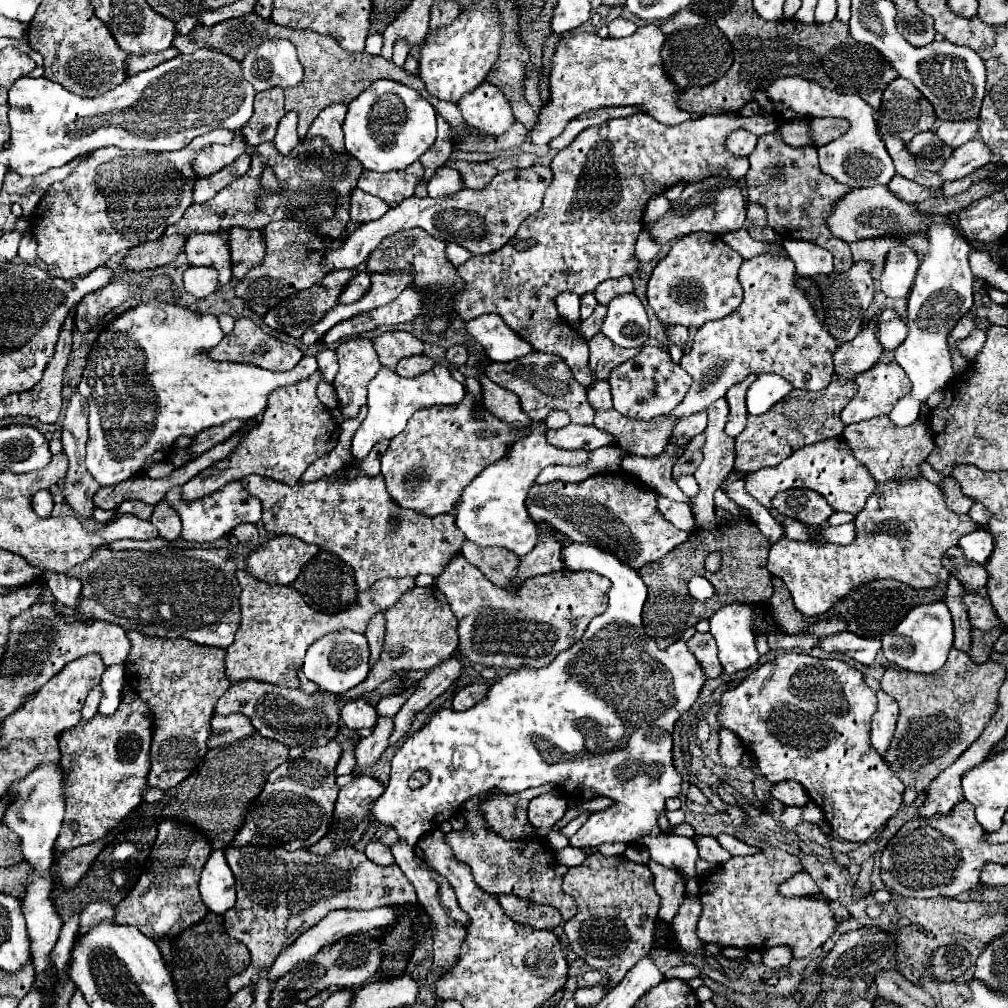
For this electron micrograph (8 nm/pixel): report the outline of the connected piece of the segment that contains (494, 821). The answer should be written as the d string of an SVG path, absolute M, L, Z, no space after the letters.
M546 784L530 788L517 794L510 796L498 796L490 802L484 802L482 806L482 814L486 814L486 822L492 830L496 830L502 838L524 838L530 834L536 834L536 830L532 830L530 822L528 822L527 808L530 800L546 792L558 790L558 786L554 784Z

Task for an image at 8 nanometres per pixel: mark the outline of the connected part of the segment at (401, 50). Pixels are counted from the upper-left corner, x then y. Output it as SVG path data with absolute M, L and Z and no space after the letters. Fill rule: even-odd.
M398 40L398 42L394 42L394 54L392 54L392 62L396 64L396 66L402 66L404 64L404 60L406 60L406 56L410 54L410 44L408 42L402 42L402 40Z

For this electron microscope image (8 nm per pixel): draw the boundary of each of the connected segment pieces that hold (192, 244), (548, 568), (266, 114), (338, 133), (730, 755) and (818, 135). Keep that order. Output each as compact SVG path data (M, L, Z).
M230 230L222 234L190 234L184 252L192 266L212 266L218 270L220 284L228 284L232 278L230 270L230 248L226 246Z
M554 532L538 534L538 544L534 546L532 552L520 558L520 568L514 584L508 590L516 590L526 578L536 576L536 574L548 574L554 570L562 570L562 558L560 558L562 546L556 542Z
M274 86L266 92L258 92L254 98L254 114L250 122L242 128L246 144L258 146L262 142L270 142L284 114L284 92L280 86Z
M332 104L324 108L318 118L308 128L306 140L310 138L322 138L336 154L344 154L344 134L342 134L342 120L346 116L344 104Z
M722 728L718 732L718 738L720 738L718 752L721 761L724 762L724 766L727 768L737 766L745 751L742 742L740 742L740 738L732 730L726 730L726 728Z
M814 118L814 120L810 120L810 124L812 124L814 146L822 146L830 140L836 140L850 126L844 118Z

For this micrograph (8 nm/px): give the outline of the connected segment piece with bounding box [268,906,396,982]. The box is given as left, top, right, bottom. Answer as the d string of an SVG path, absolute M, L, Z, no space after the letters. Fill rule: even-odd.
M382 906L382 908L374 908L374 910L336 910L336 912L326 914L326 918L322 918L316 926L312 926L310 930L306 930L304 934L300 934L298 940L296 940L292 946L288 946L288 948L276 958L276 962L272 964L272 968L270 968L270 972L268 972L268 980L274 982L274 980L282 978L286 972L292 970L294 964L312 958L322 946L334 944L334 942L338 942L338 940L344 938L344 936L356 934L356 932L370 932L370 930L378 930L378 928L390 926L390 922L394 922L394 916L396 916L394 906L390 906L390 908L388 908L388 906Z

